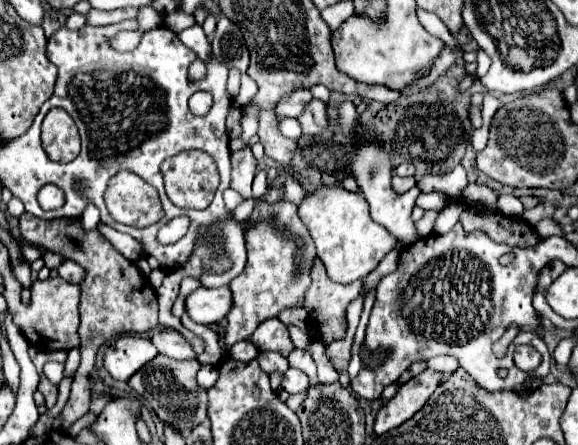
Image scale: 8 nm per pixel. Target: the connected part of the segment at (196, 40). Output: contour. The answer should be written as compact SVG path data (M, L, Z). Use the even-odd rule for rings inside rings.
M192 25L188 29L184 29L182 33L178 33L180 41L184 45L188 45L188 49L192 49L200 61L208 63L208 57L212 57L212 51L210 51L210 41L206 37L206 33L202 31L200 25Z

